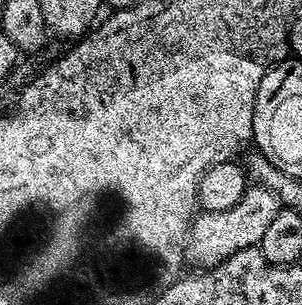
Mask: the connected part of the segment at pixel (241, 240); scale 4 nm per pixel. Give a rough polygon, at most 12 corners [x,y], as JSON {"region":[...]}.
{"region":[[250,186],[230,210],[199,213],[187,259],[215,266],[259,245],[281,207]]}

